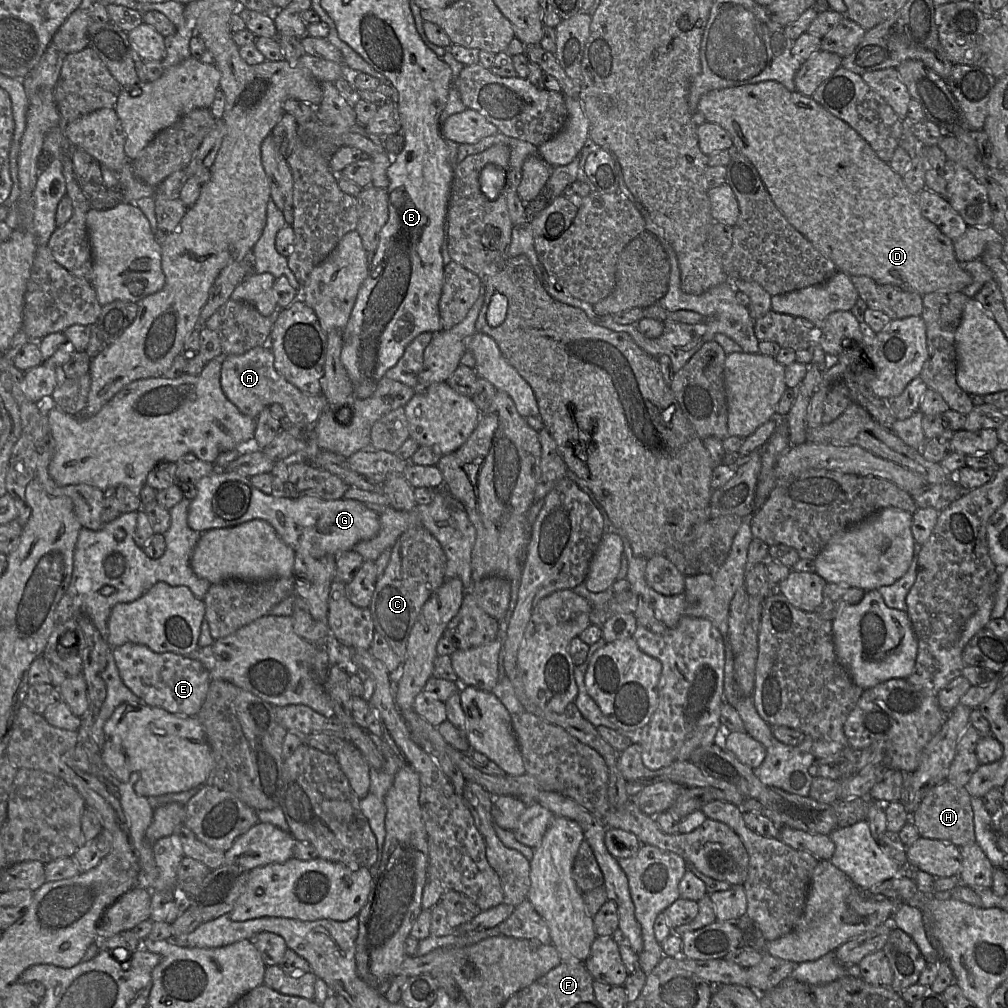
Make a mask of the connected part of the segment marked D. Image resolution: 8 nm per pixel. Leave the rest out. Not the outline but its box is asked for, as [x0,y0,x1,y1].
[696,81,972,296]

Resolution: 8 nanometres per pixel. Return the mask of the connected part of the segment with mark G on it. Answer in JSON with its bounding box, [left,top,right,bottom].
[187,469,380,558]

